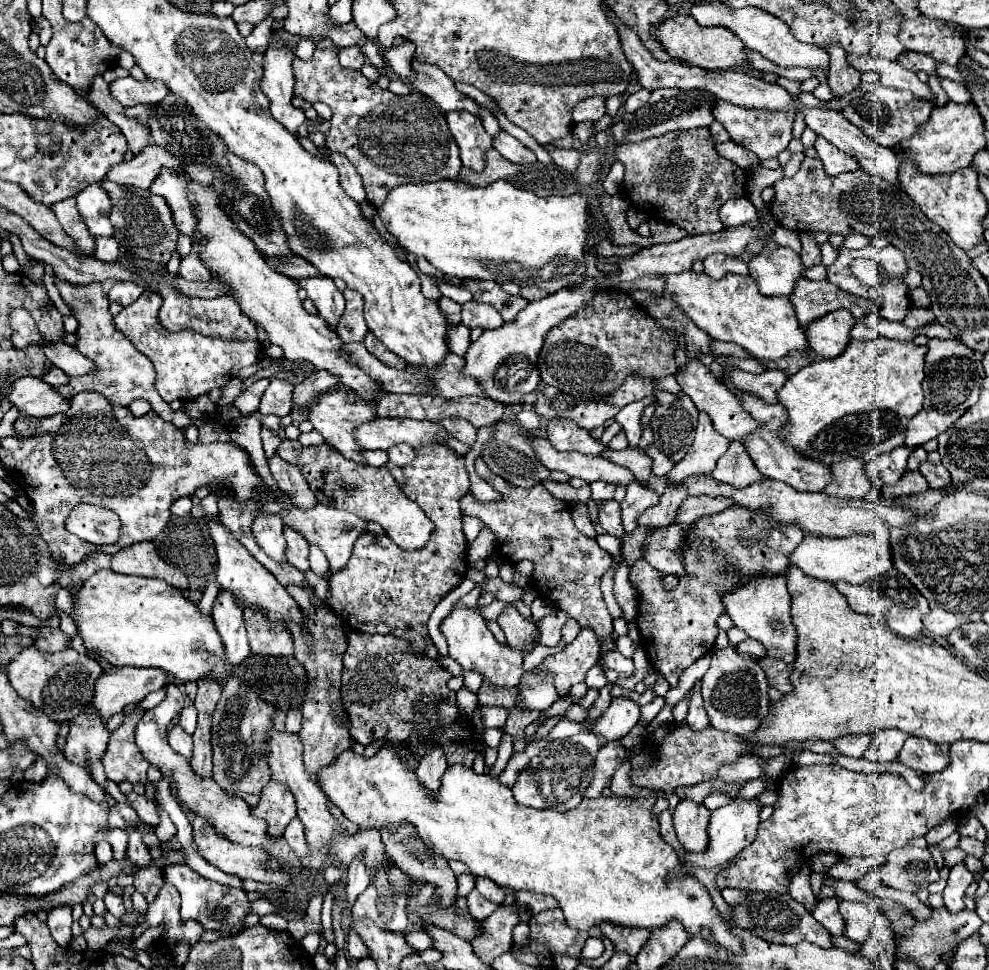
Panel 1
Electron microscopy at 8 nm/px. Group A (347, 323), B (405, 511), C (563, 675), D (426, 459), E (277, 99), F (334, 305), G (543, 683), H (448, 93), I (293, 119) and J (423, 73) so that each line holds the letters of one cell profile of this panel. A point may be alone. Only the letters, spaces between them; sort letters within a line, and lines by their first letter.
A
B
C
D
E I
F
G
H J

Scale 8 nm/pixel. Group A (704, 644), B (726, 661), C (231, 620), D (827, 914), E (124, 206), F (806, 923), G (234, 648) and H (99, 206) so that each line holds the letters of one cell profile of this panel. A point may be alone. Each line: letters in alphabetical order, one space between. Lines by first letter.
A
B
C G
D
E
F
H

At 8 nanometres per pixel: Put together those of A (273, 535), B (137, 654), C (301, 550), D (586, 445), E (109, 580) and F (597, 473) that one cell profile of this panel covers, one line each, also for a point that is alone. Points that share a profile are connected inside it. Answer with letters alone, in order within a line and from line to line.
A
B E
C
D
F

